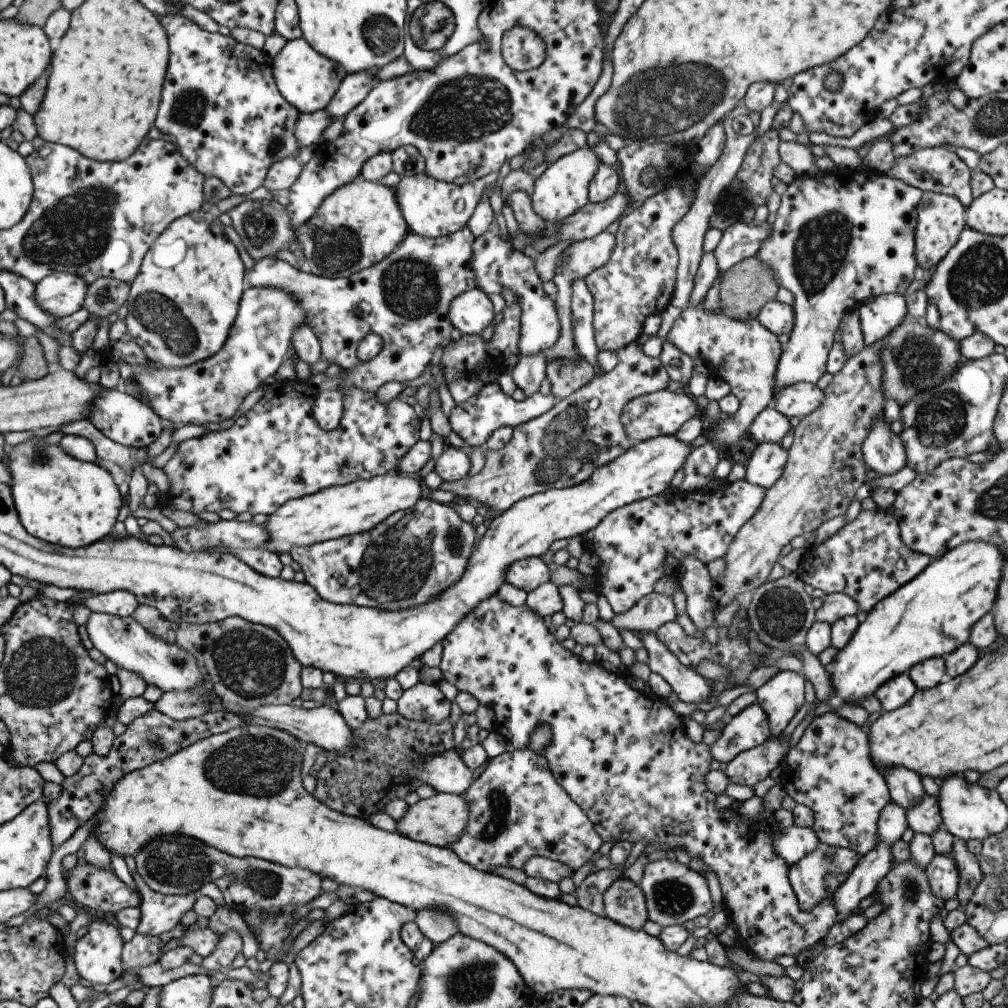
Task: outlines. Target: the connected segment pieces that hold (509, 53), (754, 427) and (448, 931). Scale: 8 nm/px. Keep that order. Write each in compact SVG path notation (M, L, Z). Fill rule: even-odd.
M511 27L500 40L500 53L509 68L526 71L543 62L544 42L532 30Z
M767 406L748 426L747 432L758 442L780 443L789 432L788 418L779 414L772 406Z
M426 908L416 910L414 923L419 932L433 944L439 944L458 932L455 919L444 910Z

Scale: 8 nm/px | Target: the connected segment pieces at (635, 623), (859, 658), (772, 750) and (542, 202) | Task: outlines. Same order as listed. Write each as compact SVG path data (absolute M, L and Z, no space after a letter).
M653 591L607 622L618 631L630 630L640 635L654 633L662 624L673 621L674 614L671 598Z
M983 541L964 542L938 559L932 559L915 578L875 604L860 618L850 641L838 650L831 662L835 670L829 676L836 694L836 702L856 704L860 698L874 694L883 681L907 672L915 663L933 656L943 657L947 652L953 652L955 648L967 642L971 627L993 608L1005 556L992 544Z
M781 734L769 736L765 742L734 756L722 765L722 771L729 783L751 788L767 777L773 768L782 765L789 748L789 738Z
M586 144L554 160L534 181L530 195L533 212L549 226L571 216L588 201L588 184L599 165L598 156Z

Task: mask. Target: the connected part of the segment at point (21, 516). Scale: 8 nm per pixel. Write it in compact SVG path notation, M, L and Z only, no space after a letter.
M32 437L11 445L7 452L10 476L7 485L11 489L14 509L21 526L27 534L36 539L72 549L87 546L107 537L117 520L117 512L122 504L119 491L111 476L97 463L77 460L69 456L58 443L45 444L43 439L43 437Z

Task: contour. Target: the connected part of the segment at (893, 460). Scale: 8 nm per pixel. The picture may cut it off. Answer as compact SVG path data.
M879 415L867 429L861 443L864 462L878 475L889 475L906 465L906 454L899 435L894 434Z

